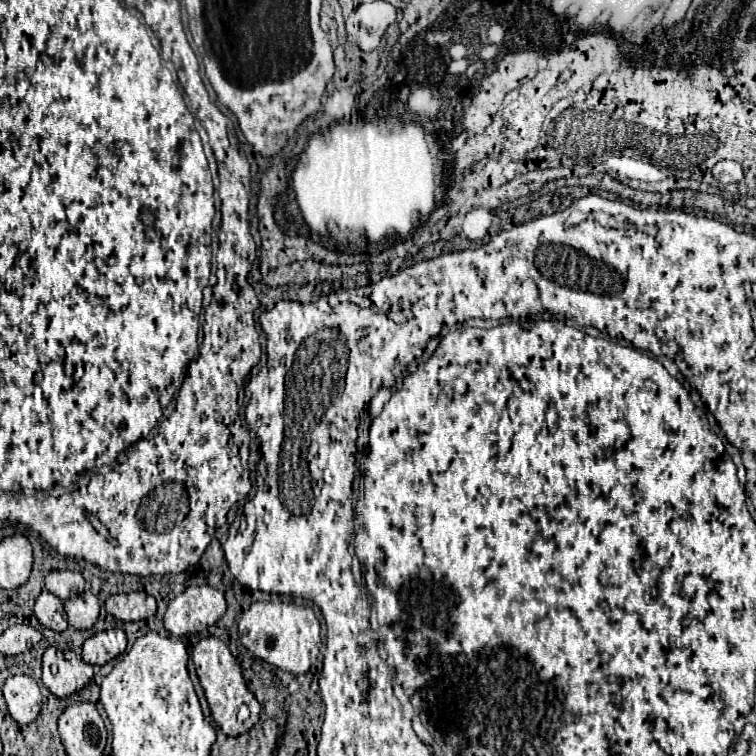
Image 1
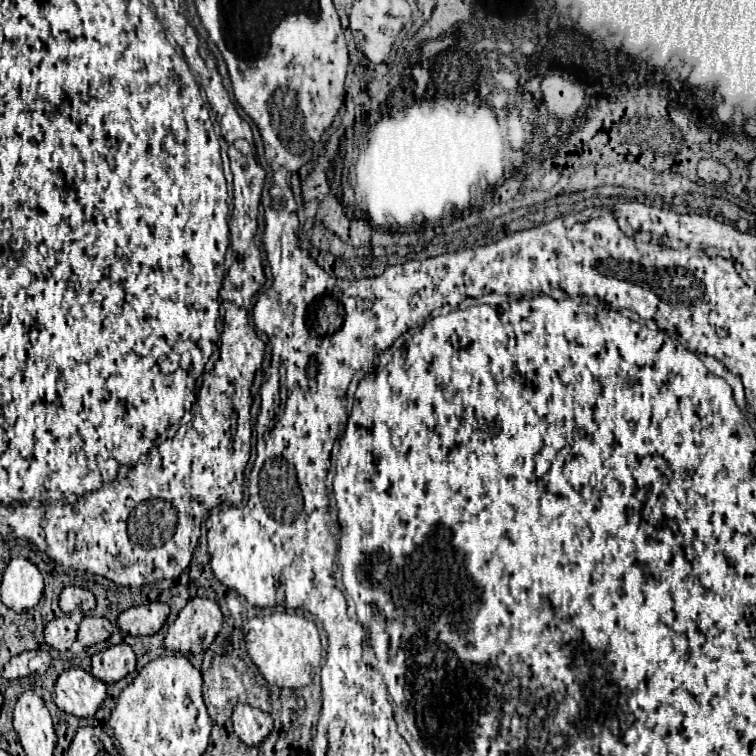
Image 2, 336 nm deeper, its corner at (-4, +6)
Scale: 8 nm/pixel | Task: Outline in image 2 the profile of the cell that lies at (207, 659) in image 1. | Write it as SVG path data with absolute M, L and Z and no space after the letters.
M236 704L232 712L232 722L236 736L248 746L258 746L272 732L270 714L248 704Z

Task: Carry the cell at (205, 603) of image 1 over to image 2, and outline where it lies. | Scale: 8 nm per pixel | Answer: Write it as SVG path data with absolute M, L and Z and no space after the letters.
M190 598L180 610L176 622L168 628L164 638L166 650L172 652L202 652L206 650L222 628L222 612L216 600Z

